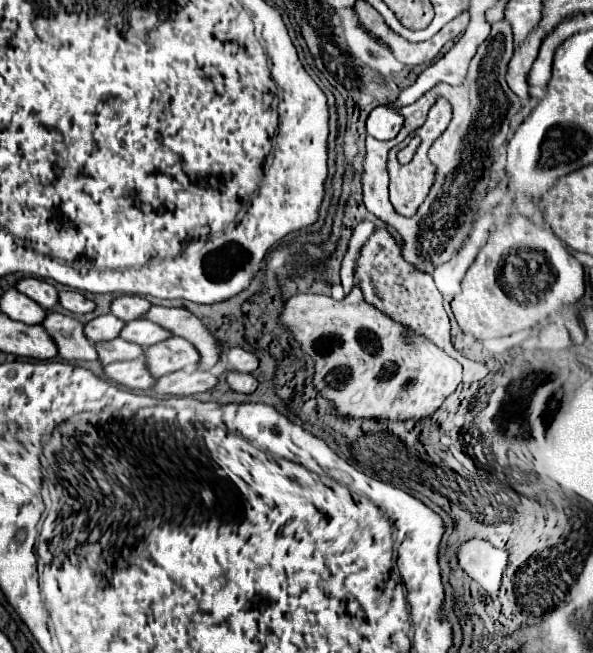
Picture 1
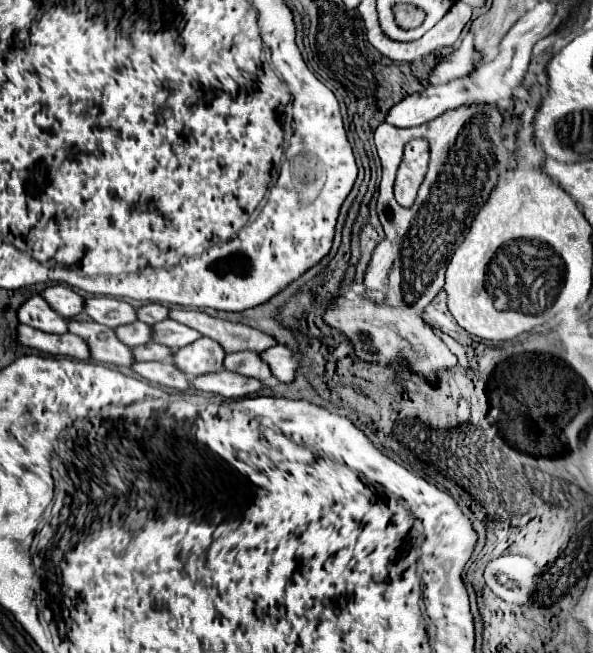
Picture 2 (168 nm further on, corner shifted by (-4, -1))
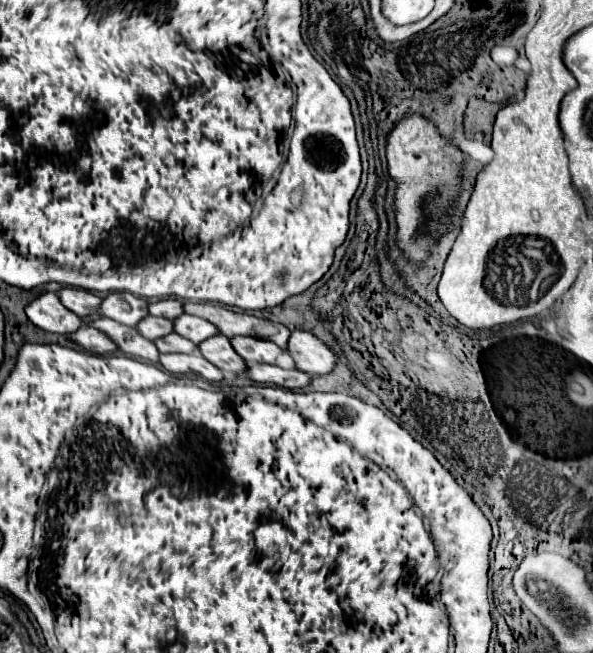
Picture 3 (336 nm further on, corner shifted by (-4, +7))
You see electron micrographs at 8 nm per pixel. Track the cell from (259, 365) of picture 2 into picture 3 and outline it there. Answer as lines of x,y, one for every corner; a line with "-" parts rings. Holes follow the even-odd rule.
233,337
231,345
245,363
273,363
283,353
275,343
257,337

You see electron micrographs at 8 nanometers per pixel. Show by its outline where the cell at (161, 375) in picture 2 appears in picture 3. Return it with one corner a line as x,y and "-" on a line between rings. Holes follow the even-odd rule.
189,353
189,355
161,355
161,367
167,371
167,373
173,373
173,375
197,375
205,381
221,381
223,375
221,371
211,365
209,361
205,361
201,355
197,353

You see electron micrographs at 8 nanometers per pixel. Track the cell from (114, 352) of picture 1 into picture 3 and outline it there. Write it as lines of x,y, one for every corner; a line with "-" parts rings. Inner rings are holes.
169,333
169,337
161,337
161,341
153,341
157,345
159,353
193,353
197,351
197,345
187,341
185,337
177,333

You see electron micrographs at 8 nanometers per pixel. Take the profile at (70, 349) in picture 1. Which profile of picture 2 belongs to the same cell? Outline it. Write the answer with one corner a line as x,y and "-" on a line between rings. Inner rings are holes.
67,321
69,331
85,337
89,349
91,349
91,359
97,363
109,363
117,367
129,367
135,363
131,347
127,347
123,341
117,339
115,331
111,327
99,325
95,321

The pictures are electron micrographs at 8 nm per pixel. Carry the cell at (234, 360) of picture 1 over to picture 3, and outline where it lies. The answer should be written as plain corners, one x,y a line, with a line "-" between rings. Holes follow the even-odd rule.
293,331
289,337
287,353
293,357
295,369
311,375
329,373
337,361
335,353
309,331

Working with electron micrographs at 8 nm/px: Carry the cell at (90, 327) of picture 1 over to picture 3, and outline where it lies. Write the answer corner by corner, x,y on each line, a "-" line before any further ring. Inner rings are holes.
147,315
145,321
141,321
141,325
137,325
137,331
143,335
143,337
149,337
151,341
157,339
157,337
163,337
163,335
169,335
173,331
173,323
169,319
163,319
163,317
153,317
153,315

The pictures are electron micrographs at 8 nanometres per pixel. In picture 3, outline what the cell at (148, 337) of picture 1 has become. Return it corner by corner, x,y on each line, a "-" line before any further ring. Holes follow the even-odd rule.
183,313
181,317
177,317
173,321
173,331
183,335
185,339
193,341
193,343
201,343
205,339
209,339
211,335
217,333
217,327
201,317
193,317
193,315
187,315

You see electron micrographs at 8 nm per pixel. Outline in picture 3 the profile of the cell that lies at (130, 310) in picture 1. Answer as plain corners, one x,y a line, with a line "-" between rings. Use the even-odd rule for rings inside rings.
163,299
163,301
151,303
149,305
149,313
157,315
157,317
169,317
173,321
183,313
183,305
177,299

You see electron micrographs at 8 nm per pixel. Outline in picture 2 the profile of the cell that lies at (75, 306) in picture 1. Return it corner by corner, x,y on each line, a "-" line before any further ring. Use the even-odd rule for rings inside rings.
113,297
87,299
85,301
85,313
93,321
107,325
111,329
117,329
119,325
129,325
129,323
137,321
135,307
121,301
121,299
113,299

